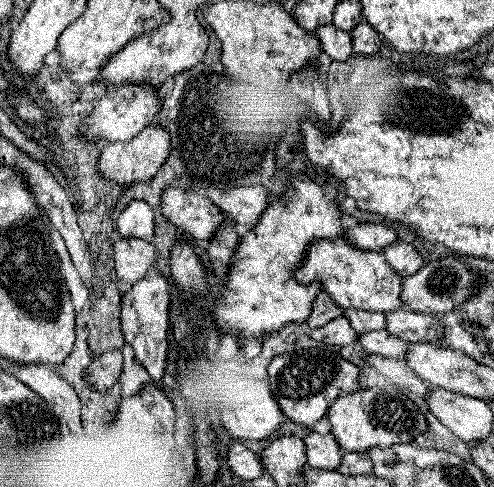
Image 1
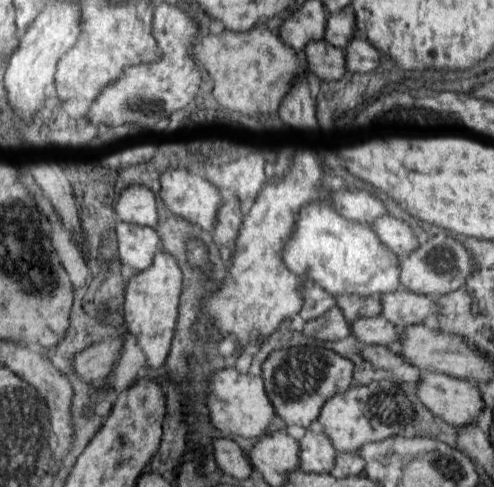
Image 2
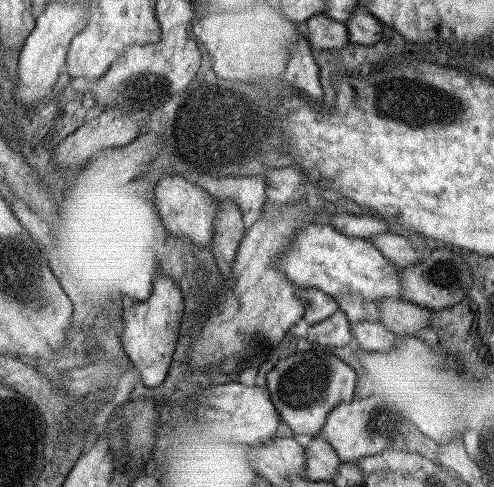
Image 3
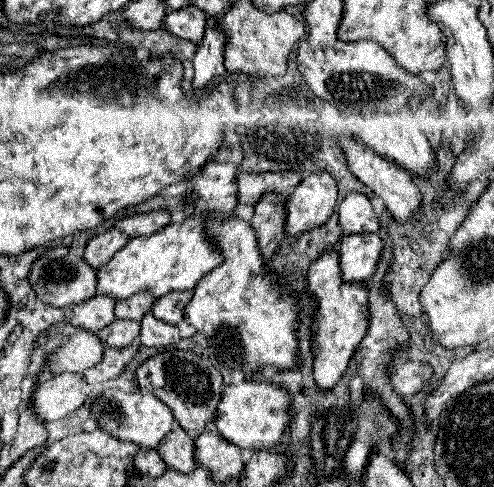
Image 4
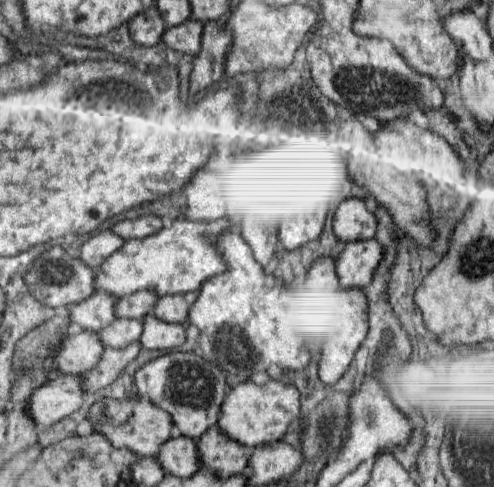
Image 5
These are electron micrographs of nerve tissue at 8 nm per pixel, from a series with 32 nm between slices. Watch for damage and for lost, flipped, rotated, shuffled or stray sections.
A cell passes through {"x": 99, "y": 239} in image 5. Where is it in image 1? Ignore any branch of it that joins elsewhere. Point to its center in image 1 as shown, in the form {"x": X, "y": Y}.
{"x": 404, "y": 257}

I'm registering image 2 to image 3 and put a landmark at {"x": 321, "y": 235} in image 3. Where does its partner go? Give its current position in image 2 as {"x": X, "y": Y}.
{"x": 317, "y": 215}

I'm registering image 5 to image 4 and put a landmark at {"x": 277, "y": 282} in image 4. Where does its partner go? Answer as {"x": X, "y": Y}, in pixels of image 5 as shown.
{"x": 276, "y": 290}

